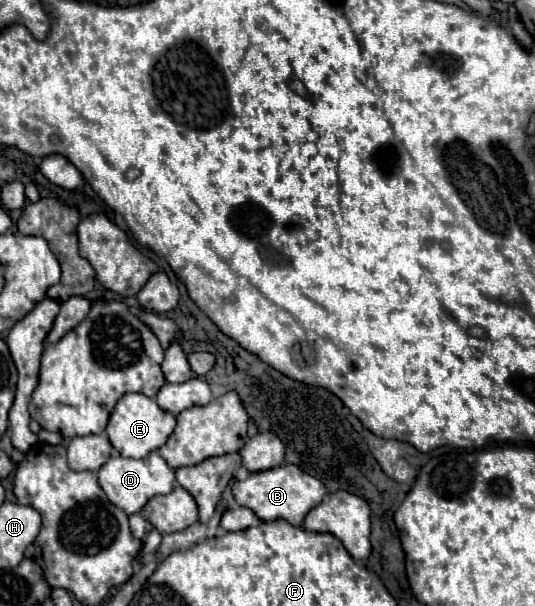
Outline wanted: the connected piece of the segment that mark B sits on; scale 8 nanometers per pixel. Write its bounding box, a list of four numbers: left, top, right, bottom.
[233,464,325,526]

